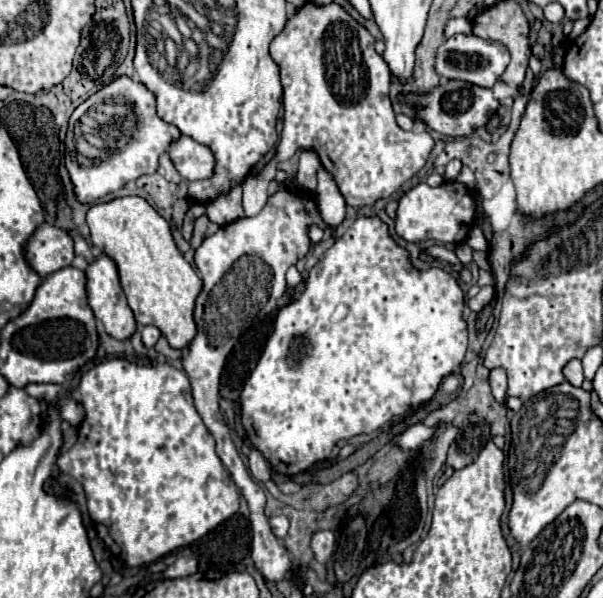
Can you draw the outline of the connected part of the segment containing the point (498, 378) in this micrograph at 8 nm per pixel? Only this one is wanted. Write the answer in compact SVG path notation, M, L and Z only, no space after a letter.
M494 368L490 370L488 376L488 384L492 388L492 396L498 404L506 406L506 372L502 368Z

